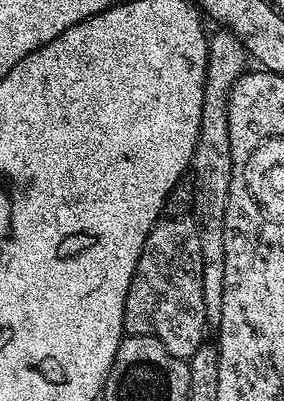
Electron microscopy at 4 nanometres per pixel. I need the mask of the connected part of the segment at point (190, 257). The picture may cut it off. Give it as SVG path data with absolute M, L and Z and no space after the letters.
M166 217L152 227L136 263L124 307L123 330L135 337L154 337L172 355L188 359L207 340L204 263L197 224Z

